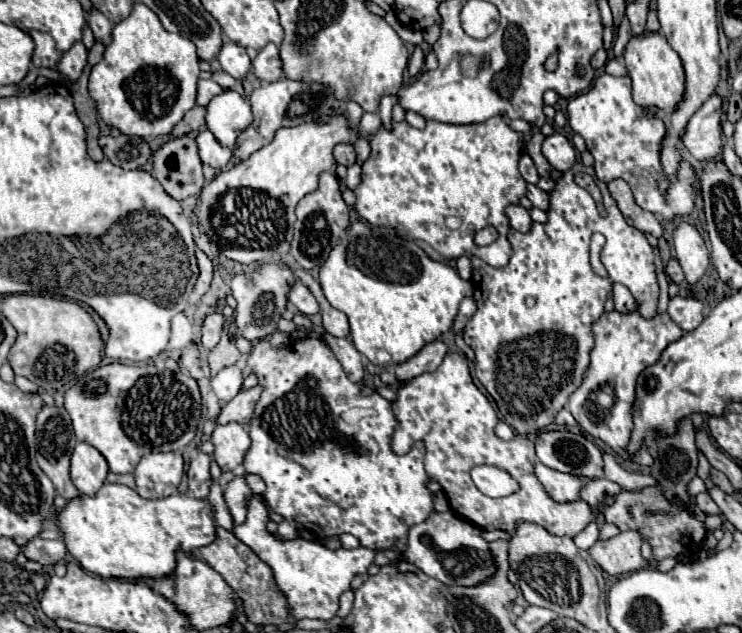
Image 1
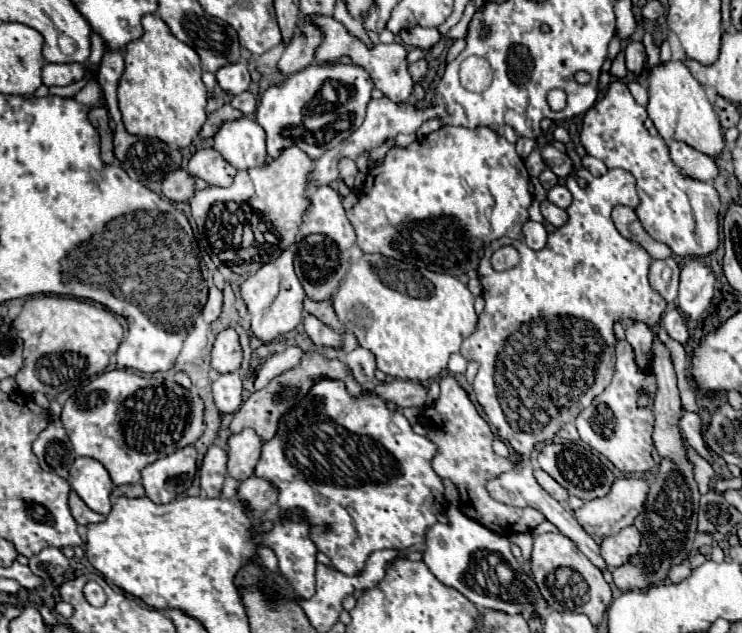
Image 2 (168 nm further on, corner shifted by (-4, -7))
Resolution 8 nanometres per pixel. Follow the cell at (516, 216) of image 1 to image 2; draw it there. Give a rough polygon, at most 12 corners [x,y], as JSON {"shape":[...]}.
{"shape":[[542,223],[524,225],[526,245],[534,251],[546,247],[546,229]]}

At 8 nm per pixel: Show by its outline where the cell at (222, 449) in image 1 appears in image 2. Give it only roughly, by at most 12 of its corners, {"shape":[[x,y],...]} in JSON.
{"shape":[[244,429],[228,439],[228,475],[254,475],[262,439]]}

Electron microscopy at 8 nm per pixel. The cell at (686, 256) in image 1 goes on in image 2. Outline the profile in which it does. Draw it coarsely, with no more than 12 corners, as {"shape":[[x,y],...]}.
{"shape":[[698,259],[680,273],[678,309],[700,319],[714,297],[714,273]]}

